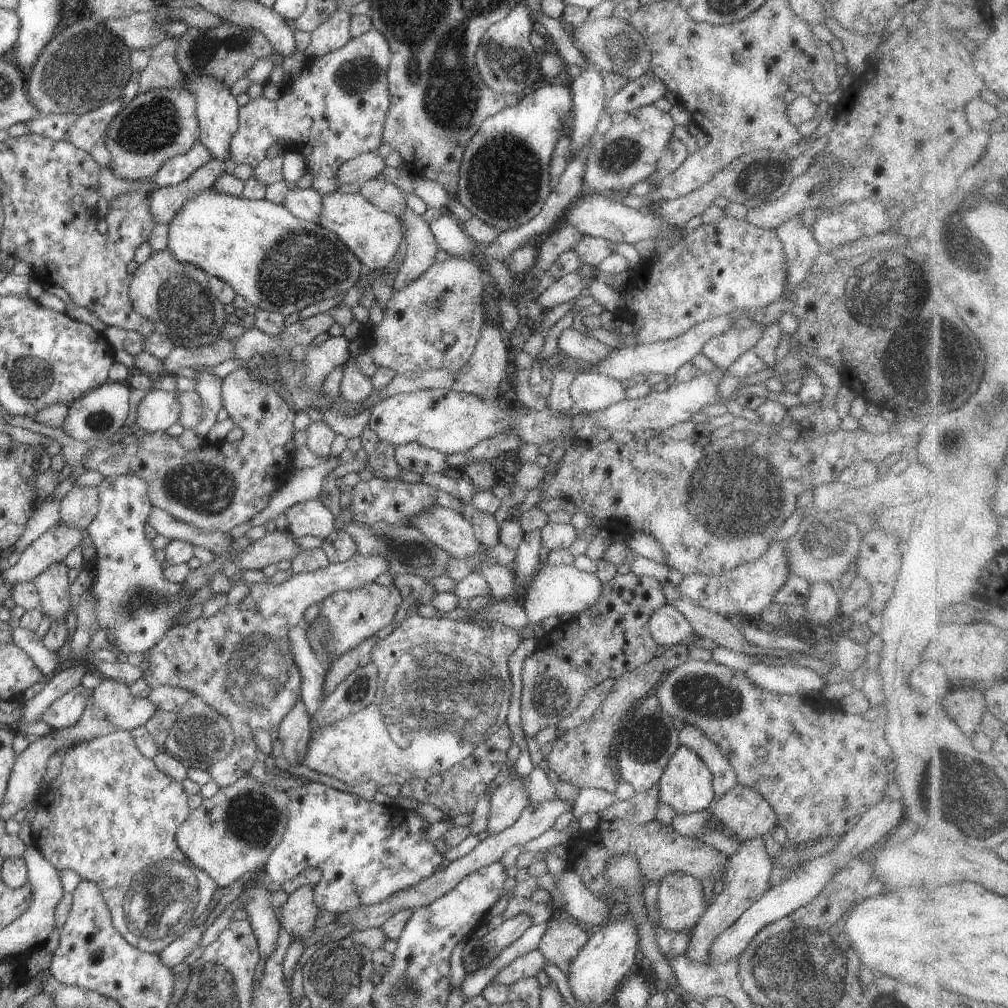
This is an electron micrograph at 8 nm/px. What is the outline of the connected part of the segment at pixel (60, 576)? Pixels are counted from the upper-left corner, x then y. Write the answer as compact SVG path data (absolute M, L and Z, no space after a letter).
M64 561L55 562L32 580L41 598L43 614L50 616L52 622L64 621L68 609L74 605L69 593L68 570Z

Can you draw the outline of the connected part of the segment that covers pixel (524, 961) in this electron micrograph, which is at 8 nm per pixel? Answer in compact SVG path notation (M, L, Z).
M532 949L528 954L521 957L516 957L509 965L506 965L494 978L492 978L490 984L494 981L500 984L514 984L517 980L535 977L538 972L544 970L544 967L550 963L547 958L542 954L542 951L538 949Z

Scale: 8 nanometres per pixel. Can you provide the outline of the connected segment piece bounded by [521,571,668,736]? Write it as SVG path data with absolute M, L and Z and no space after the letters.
M632 571L624 574L618 573L612 580L601 584L600 596L596 599L596 602L593 602L586 610L579 612L575 618L568 620L565 624L558 624L549 633L545 633L542 638L538 639L537 647L524 660L522 669L521 725L525 736L536 736L543 728L549 726L556 727L563 718L570 717L570 714L580 706L580 703L584 700L584 696L588 694L590 688L596 686L596 684L600 684L606 678L617 679L618 677L624 676L627 672L632 672L635 668L652 660L656 656L658 646L649 631L649 618L657 608L666 604L668 604L667 598L663 593L663 586L659 580L644 575L637 575Z

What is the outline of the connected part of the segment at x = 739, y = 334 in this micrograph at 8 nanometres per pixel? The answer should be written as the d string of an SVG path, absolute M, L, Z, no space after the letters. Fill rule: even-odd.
M752 325L749 328L730 328L710 337L701 352L718 367L726 369L741 354L754 348L763 335L763 330L763 325Z

